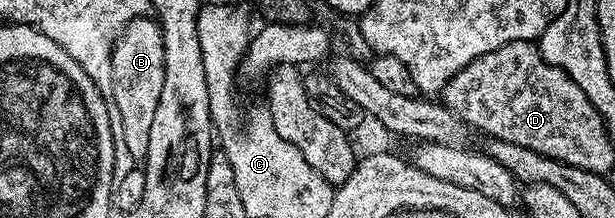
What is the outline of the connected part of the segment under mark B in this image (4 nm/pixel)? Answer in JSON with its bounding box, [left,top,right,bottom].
[112,17,166,161]

